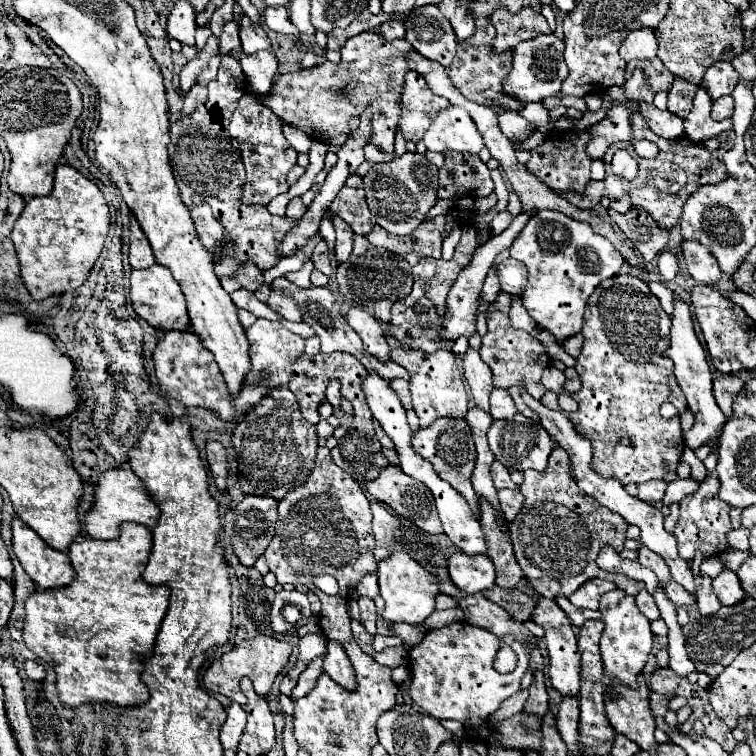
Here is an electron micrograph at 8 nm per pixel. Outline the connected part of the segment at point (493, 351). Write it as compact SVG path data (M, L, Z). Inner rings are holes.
M498 293L496 301L488 307L486 311L486 323L488 323L488 333L482 337L482 347L480 347L480 355L482 359L490 365L492 373L494 373L494 387L500 387L500 389L508 389L512 385L518 385L520 381L524 381L528 393L534 397L534 399L540 399L546 389L542 387L540 383L540 375L542 371L552 363L550 355L546 353L544 345L528 335L526 331L516 331L512 329L510 325L510 319L508 319L508 309L510 309L510 295L508 293Z

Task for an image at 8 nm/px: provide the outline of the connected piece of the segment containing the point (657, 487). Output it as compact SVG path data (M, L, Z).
M648 481L648 483L642 483L638 485L638 493L640 493L640 499L642 501L648 501L648 505L656 503L662 499L666 491L666 485L662 481Z

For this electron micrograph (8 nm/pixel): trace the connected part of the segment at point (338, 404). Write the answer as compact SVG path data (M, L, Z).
M334 381L328 389L326 389L326 399L334 409L342 409L342 395L340 395L340 387L338 381Z

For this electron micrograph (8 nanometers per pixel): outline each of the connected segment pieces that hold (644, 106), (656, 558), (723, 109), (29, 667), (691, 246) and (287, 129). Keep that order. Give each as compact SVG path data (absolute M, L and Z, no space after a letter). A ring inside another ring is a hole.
M638 101L638 107L644 121L658 137L678 139L684 135L684 119L680 119L678 115L672 115L666 109L658 109L654 103L646 101Z
M640 545L640 549L638 549L638 563L656 573L656 577L660 579L660 587L672 579L666 561L660 555L656 555L654 551L650 551L648 547L644 547L644 545Z
M732 95L720 97L720 99L716 99L714 105L712 105L712 119L722 121L722 119L730 117L732 111L734 111L734 99L732 99Z
M28 661L28 663L24 663L24 673L26 673L26 677L32 679L32 681L42 681L42 679L46 677L44 667L42 667L40 663L36 663L36 661Z
M684 241L682 252L689 274L700 284L716 287L722 277L722 271L708 247L695 241Z
M284 123L284 135L286 135L286 139L290 141L290 145L298 151L298 153L306 153L308 149L310 149L310 145L312 145L312 139L306 135L306 133L302 133L300 129L296 129L296 127L290 127L290 125L286 125Z

